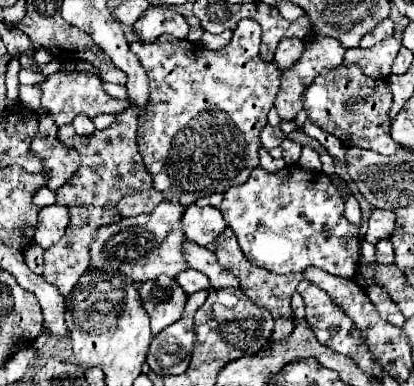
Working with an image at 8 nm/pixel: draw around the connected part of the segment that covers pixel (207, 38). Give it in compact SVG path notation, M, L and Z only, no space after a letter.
M225 30L224 34L220 34L220 36L214 36L214 34L204 32L200 38L200 46L210 48L210 50L220 50L220 48L224 48L224 46L230 44L232 35L232 30Z

